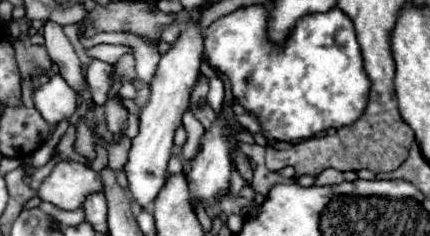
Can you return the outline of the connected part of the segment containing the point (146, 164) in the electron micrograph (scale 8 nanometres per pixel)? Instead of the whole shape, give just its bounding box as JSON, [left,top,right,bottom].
[123,22,203,208]

